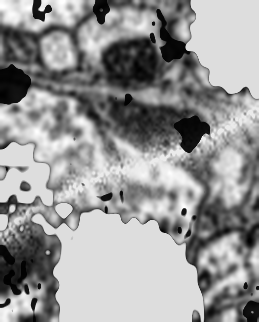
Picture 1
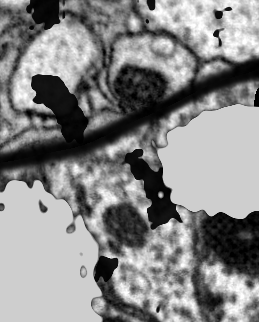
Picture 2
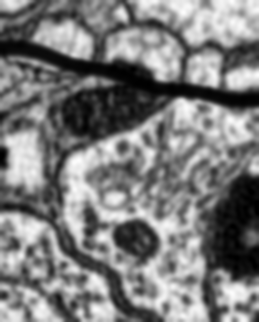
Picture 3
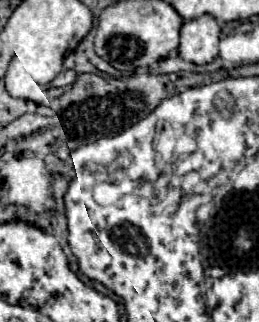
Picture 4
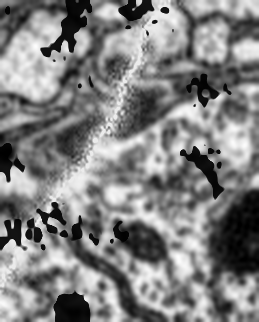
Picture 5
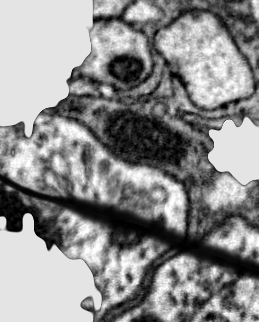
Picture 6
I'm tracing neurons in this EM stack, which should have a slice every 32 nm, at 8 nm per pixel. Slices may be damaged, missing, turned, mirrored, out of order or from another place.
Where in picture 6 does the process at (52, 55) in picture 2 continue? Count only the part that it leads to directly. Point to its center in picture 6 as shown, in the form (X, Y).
(198, 46)

